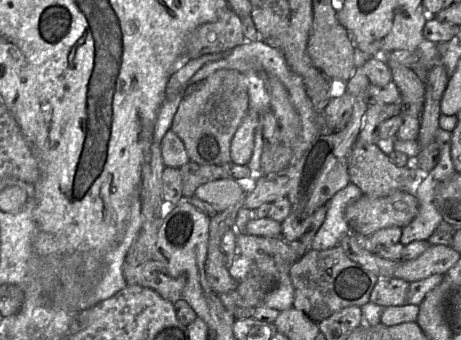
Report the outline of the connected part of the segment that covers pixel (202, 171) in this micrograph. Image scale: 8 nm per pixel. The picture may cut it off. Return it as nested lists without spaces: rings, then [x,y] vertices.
[[[221,69],[205,80],[186,88],[174,116],[171,131],[183,142],[190,162],[179,168],[184,199],[194,196],[196,189],[208,182],[228,178],[221,165],[231,162],[231,141],[249,110],[248,88],[242,73]]]

